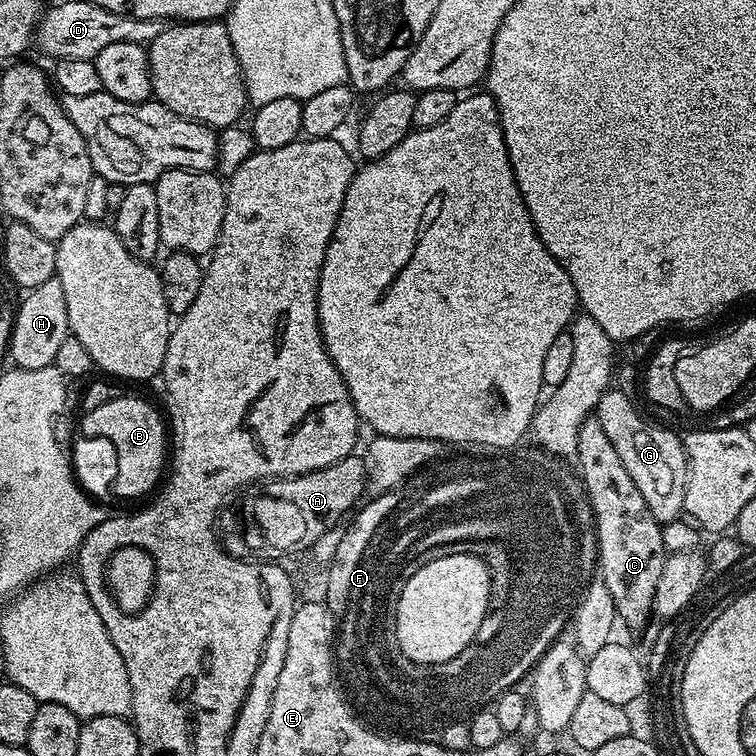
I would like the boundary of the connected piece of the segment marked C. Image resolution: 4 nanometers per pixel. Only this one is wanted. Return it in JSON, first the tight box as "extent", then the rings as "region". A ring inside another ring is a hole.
{"extent":[574,415,666,628],"region":[[[595,415],[585,416],[580,424],[574,453],[575,460],[577,468],[575,471],[583,485],[587,507],[592,507],[592,520],[596,523],[596,556],[600,559],[599,579],[604,581],[606,590],[610,590],[610,598],[614,598],[617,617],[621,621],[625,620],[632,628],[644,628],[648,624],[648,619],[653,619],[654,616],[656,587],[658,578],[662,574],[666,555],[660,533],[661,525],[648,512],[648,506],[643,501],[642,494],[622,466],[618,453],[614,450],[614,446],[611,445],[602,424],[596,420]]]}

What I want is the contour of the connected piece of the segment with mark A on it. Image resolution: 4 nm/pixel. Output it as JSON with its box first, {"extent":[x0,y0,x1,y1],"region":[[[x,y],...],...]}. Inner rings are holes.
{"extent":[280,454,366,549],"region":[[[356,454],[347,456],[337,464],[304,476],[280,478],[280,496],[288,496],[288,500],[292,500],[292,516],[296,516],[296,524],[304,520],[304,544],[310,549],[318,545],[328,528],[334,527],[348,511],[351,513],[361,503],[360,495],[366,492],[366,464],[358,457]]]}

